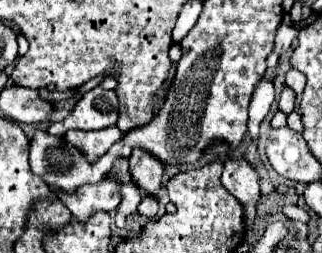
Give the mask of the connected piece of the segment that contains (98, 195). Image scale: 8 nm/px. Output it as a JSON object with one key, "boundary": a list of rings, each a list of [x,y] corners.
{"boundary":[[[103,178],[95,186],[83,184],[75,192],[63,192],[57,190],[57,198],[71,210],[71,214],[79,220],[87,220],[95,210],[111,212],[119,206],[121,194],[119,194],[121,184],[111,178]]]}

